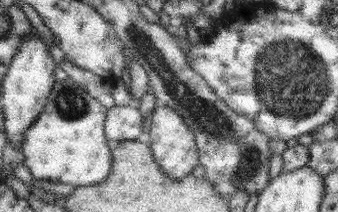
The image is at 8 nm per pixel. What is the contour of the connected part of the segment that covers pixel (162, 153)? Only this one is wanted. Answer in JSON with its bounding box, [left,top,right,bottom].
[149,106,198,179]

